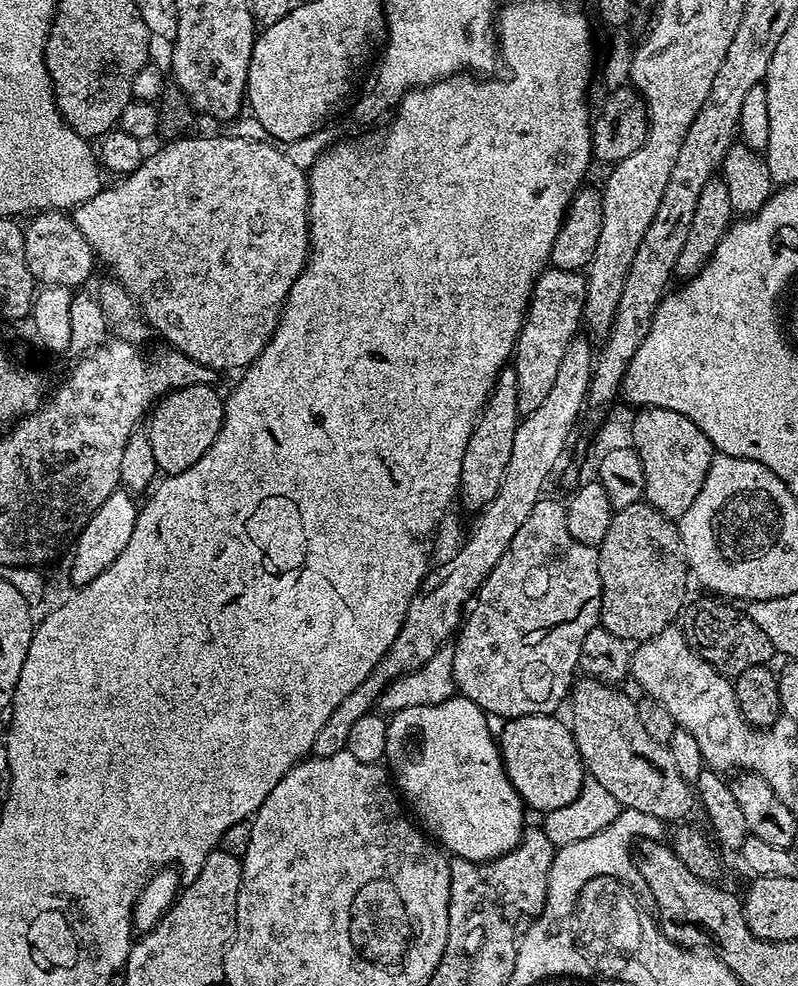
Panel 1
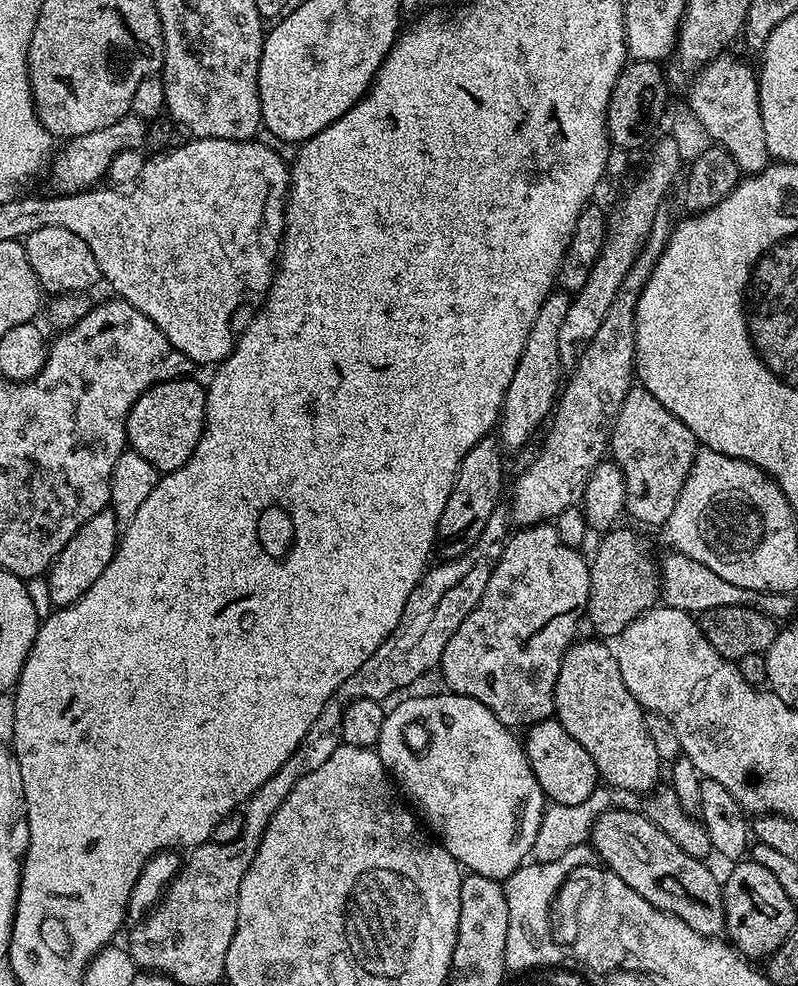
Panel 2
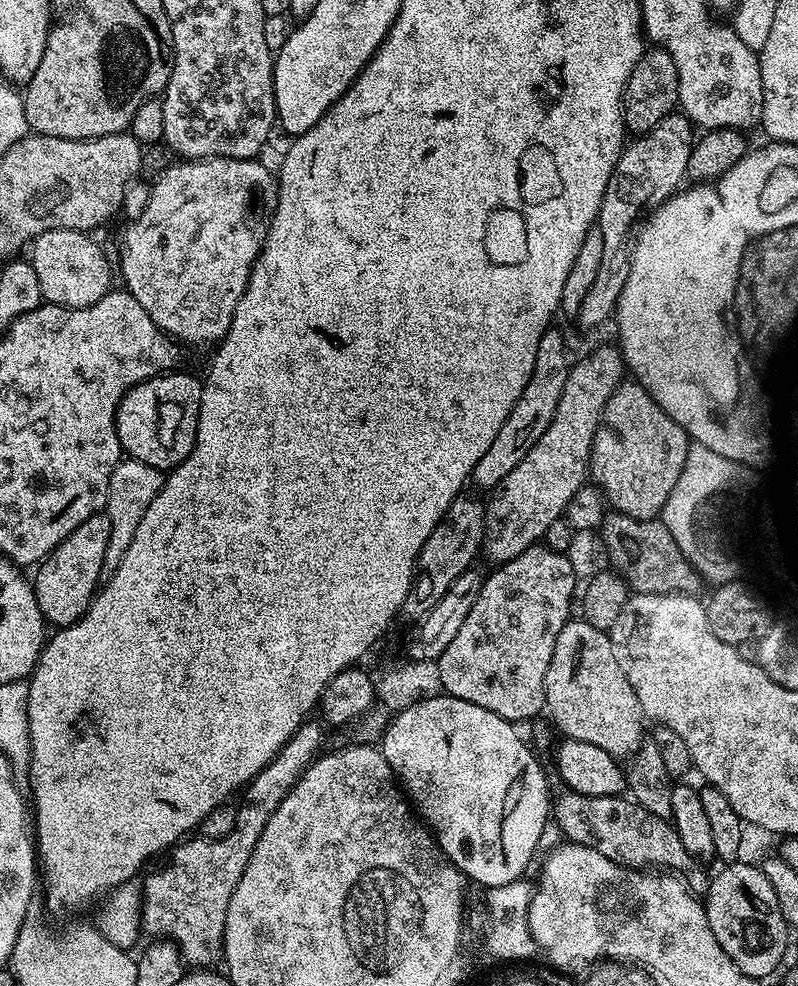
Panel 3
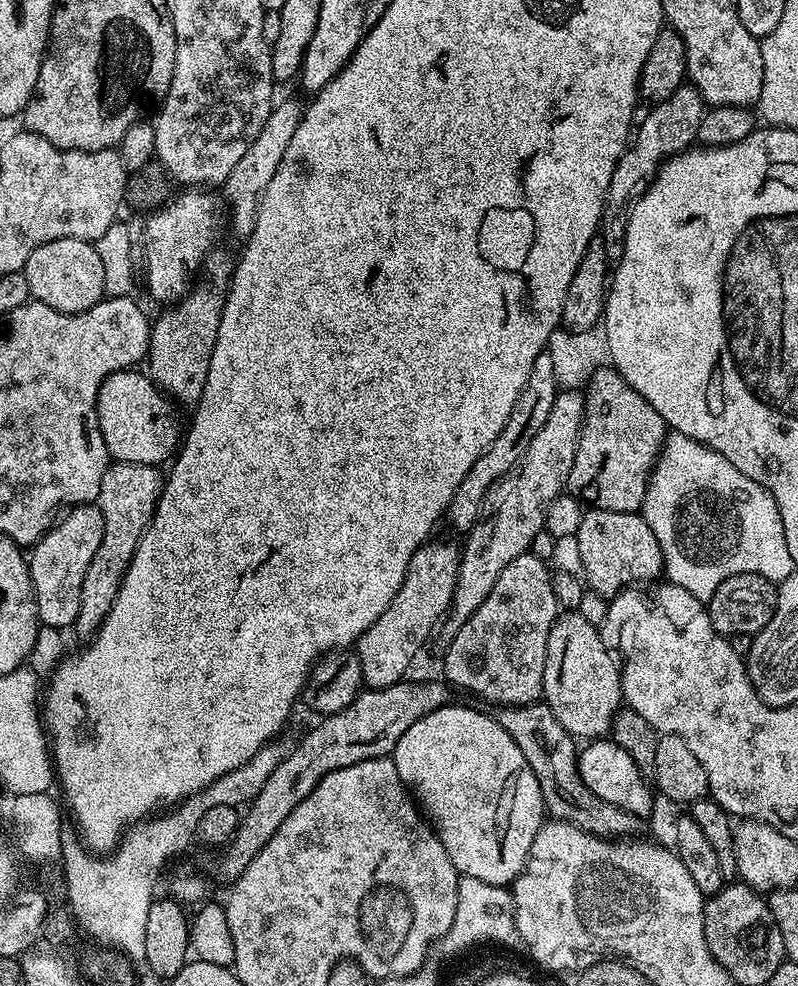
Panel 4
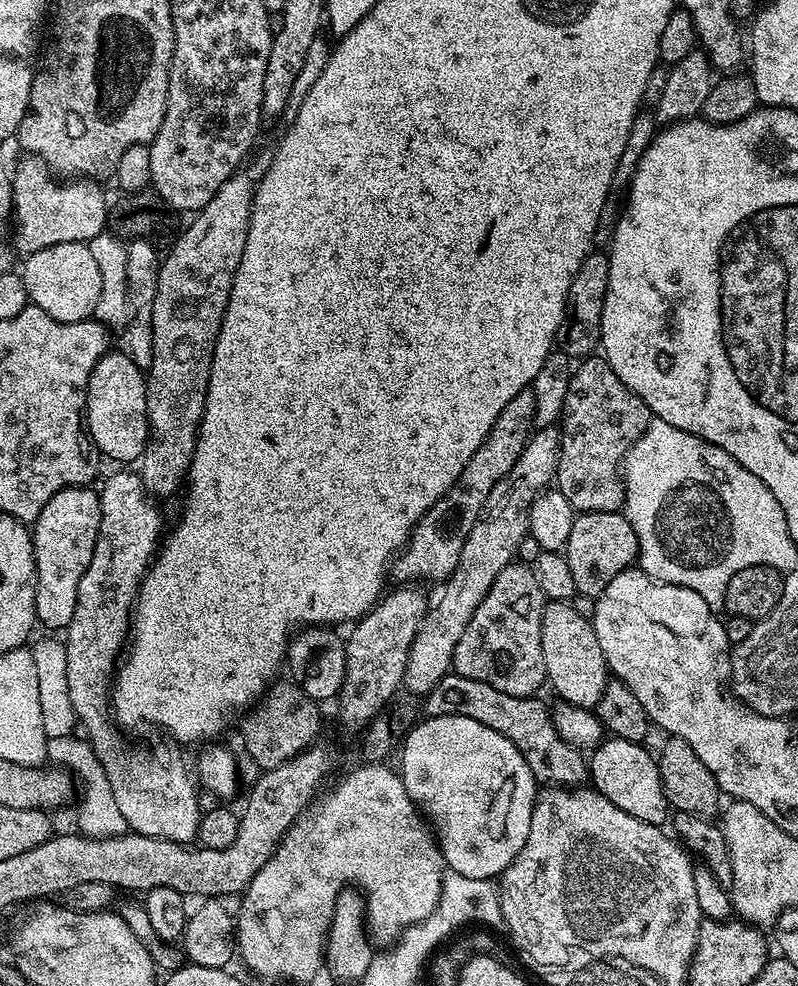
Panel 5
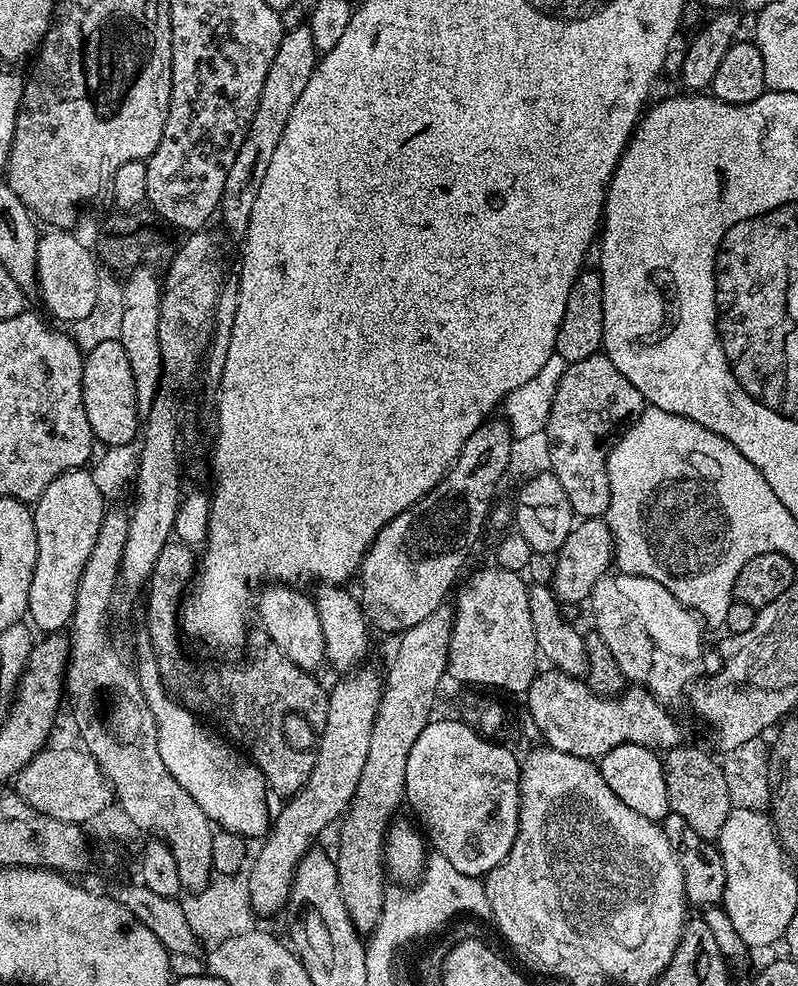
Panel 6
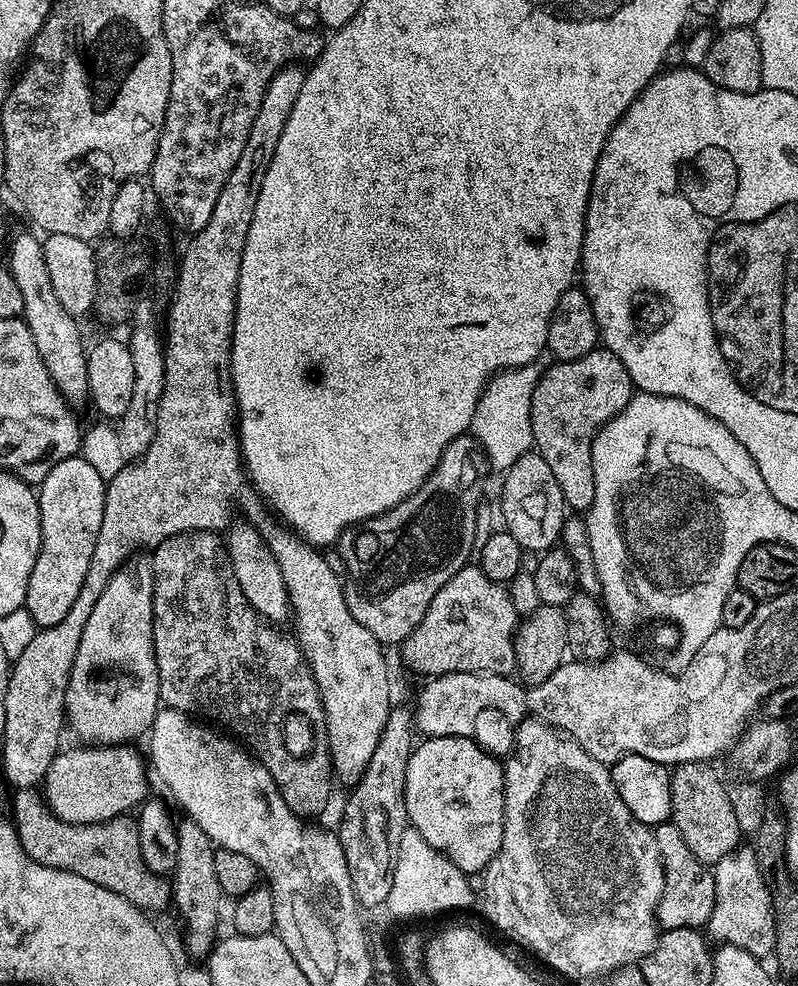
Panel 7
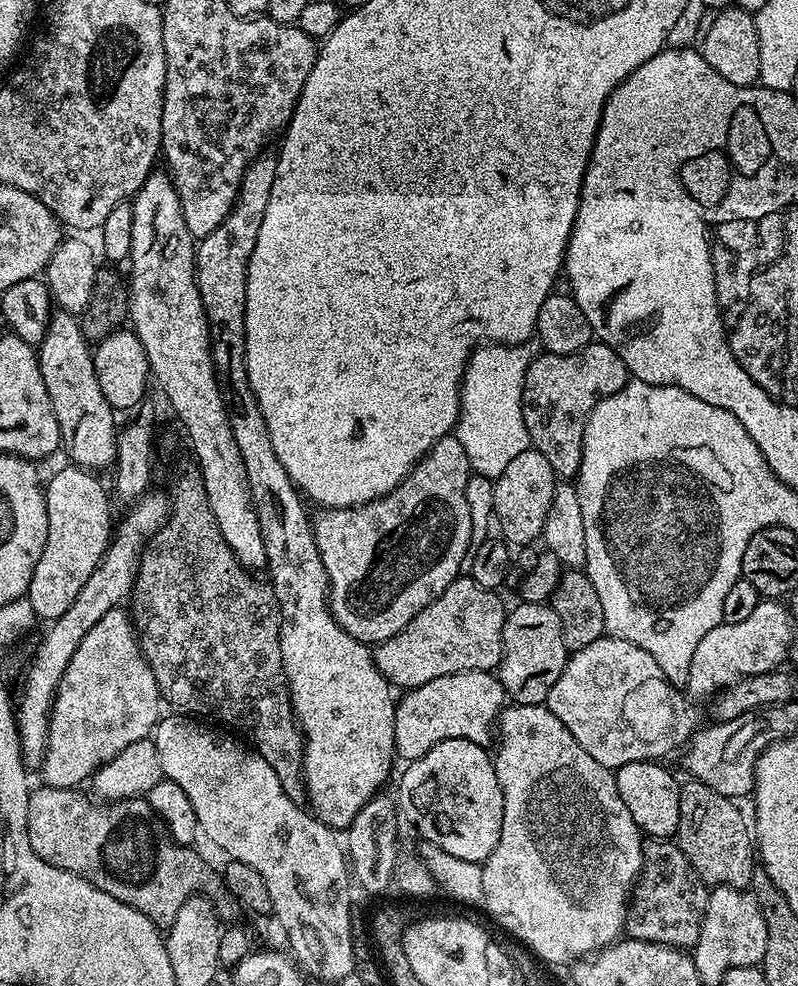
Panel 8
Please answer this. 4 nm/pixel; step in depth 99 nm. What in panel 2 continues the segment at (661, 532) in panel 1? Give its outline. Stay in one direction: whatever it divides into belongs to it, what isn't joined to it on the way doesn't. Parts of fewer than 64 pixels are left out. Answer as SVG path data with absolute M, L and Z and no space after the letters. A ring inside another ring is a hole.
M617 526L605 533L596 552L596 557L590 560L590 598L588 599L588 611L586 617L593 624L595 635L600 638L615 638L619 636L634 618L638 618L643 612L648 611L657 603L660 594L660 577L658 575L657 557L652 557L652 548L648 540L635 527L624 528Z

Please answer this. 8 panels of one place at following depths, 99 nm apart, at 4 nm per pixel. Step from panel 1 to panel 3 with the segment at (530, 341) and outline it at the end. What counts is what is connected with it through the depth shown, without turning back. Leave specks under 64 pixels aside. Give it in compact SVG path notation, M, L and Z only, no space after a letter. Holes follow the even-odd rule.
M549 326L538 342L538 354L534 358L534 370L530 374L530 382L526 382L526 390L522 390L514 410L510 410L510 418L502 422L502 430L494 434L494 442L490 442L490 450L486 450L486 454L482 454L482 458L478 458L474 466L470 477L473 485L476 483L485 490L497 488L502 478L506 478L506 474L510 474L510 470L514 470L514 466L518 466L518 462L522 462L522 458L530 454L530 446L534 446L534 442L538 442L538 438L546 434L546 426L550 426L554 418L554 410L558 410L558 398L562 398L562 386L566 386L570 367L567 356L563 334L556 329L556 326Z

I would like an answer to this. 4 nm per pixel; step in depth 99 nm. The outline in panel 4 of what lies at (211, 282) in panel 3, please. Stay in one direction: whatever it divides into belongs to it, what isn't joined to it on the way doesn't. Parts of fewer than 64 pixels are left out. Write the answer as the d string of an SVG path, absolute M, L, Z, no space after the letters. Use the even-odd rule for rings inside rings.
M184 190L181 196L173 195L168 203L147 217L150 239L146 244L148 252L148 292L160 303L168 306L189 291L188 279L197 275L209 252L213 251L216 240L216 227L220 224L220 212L216 209L216 200L208 190Z

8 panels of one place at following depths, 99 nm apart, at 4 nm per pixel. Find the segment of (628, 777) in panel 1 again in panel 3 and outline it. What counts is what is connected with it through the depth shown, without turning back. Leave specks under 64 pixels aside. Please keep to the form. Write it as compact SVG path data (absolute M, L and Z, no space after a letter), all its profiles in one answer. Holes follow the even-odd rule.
M569 620L559 631L554 654L550 658L550 670L546 670L544 703L547 715L552 715L551 723L557 729L560 727L569 740L590 742L590 746L598 746L617 758L631 758L645 743L646 717L638 702L638 694L634 694L634 686L626 682L626 674L622 674L622 666L618 666L611 635L584 620Z

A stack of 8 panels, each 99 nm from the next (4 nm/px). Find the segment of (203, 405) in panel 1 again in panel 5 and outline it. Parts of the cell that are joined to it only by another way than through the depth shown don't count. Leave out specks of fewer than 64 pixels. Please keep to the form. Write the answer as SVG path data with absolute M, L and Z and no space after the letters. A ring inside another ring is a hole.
M109 350L94 366L86 390L84 418L92 443L101 457L139 461L148 441L145 373L123 350Z

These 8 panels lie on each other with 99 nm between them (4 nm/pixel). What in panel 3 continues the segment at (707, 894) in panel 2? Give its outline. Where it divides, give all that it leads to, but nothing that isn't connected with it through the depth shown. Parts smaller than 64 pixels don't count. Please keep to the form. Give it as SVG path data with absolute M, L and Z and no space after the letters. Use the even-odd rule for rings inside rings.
M567 790L561 793L557 800L555 797L551 801L550 812L556 826L569 841L598 850L598 854L616 864L623 864L625 868L667 870L681 877L693 894L703 893L707 889L709 873L704 873L700 869L703 867L690 854L686 854L682 838L678 838L676 829L668 820L658 818L658 814L650 814L650 810L623 795L583 796Z

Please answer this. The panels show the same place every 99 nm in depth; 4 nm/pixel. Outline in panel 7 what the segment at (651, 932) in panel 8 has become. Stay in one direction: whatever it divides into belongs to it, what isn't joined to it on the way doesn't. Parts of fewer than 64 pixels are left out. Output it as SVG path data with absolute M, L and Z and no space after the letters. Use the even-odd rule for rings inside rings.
M671 822L655 825L656 841L660 857L664 860L664 890L656 907L656 923L661 929L703 929L716 905L716 877L713 869L690 854L682 830Z

